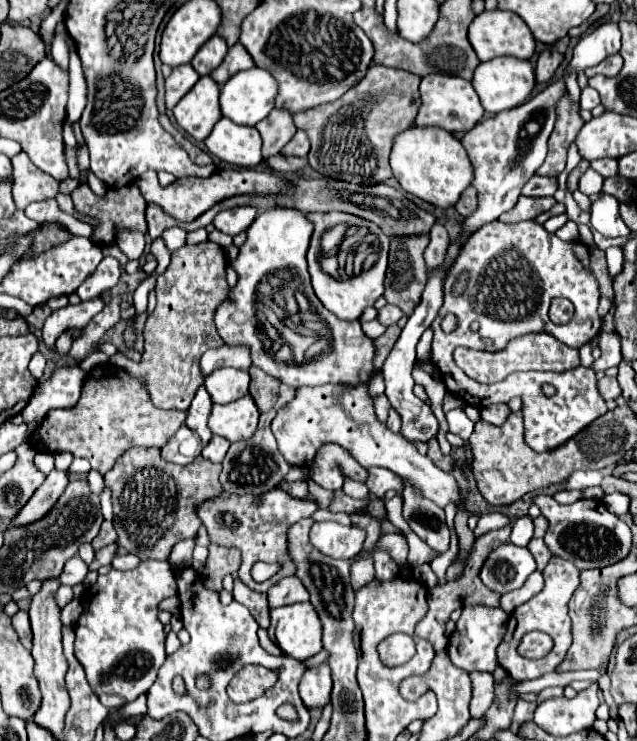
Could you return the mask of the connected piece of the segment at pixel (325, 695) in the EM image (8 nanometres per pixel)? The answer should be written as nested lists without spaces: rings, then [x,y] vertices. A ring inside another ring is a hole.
[[[326,663],[312,667],[304,673],[300,681],[300,697],[308,709],[328,705],[330,691],[332,691],[332,677],[330,677],[330,667]]]

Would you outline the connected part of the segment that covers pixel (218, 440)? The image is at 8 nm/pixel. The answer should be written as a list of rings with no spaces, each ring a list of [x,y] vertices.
[[[214,435],[214,437],[210,439],[210,443],[204,447],[202,457],[208,459],[208,461],[212,461],[212,463],[222,463],[222,459],[224,459],[228,447],[230,447],[230,443],[228,443],[226,439]]]

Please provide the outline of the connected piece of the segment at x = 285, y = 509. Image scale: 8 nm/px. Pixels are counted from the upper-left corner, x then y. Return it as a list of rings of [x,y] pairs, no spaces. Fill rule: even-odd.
[[[274,487],[262,495],[234,495],[222,491],[218,497],[212,497],[210,501],[204,501],[198,505],[198,517],[202,525],[208,531],[208,539],[214,545],[222,547],[234,547],[242,553],[242,565],[238,569],[238,577],[254,591],[266,593],[276,581],[294,575],[294,561],[290,557],[288,545],[286,545],[286,533],[290,525],[300,521],[302,517],[314,515],[318,509],[318,503],[312,499],[296,499],[290,493]],[[264,561],[264,563],[280,563],[284,569],[280,569],[272,579],[264,583],[256,583],[250,575],[252,565]]]

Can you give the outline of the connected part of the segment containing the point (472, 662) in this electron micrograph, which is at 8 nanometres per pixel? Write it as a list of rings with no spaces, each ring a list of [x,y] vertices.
[[[488,605],[464,607],[460,619],[456,621],[456,629],[450,635],[448,647],[446,647],[452,663],[466,669],[466,671],[488,671],[488,673],[492,673],[498,667],[496,647],[500,645],[500,641],[506,633],[508,617],[510,617],[510,613],[506,613],[502,607],[488,607]]]

